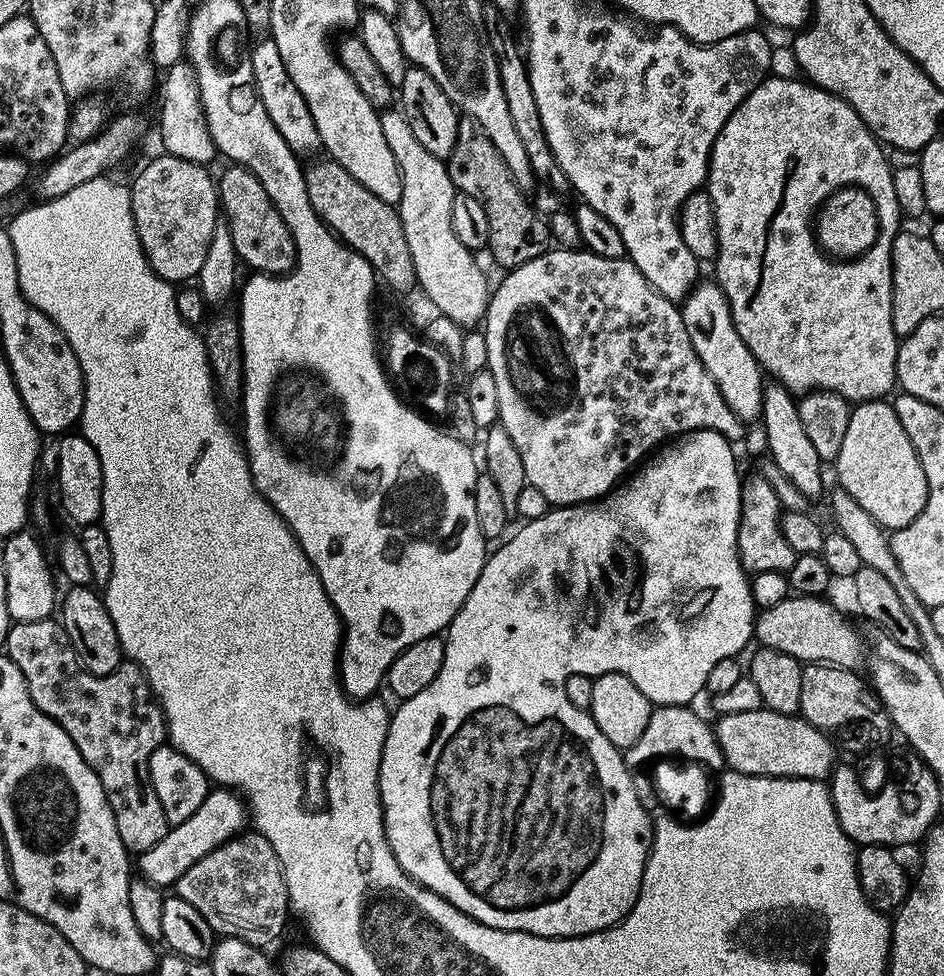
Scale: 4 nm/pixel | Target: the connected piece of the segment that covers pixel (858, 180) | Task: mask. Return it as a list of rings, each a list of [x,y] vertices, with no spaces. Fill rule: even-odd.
[[[772,76],[749,92],[746,99],[741,102],[730,114],[726,126],[718,134],[712,147],[712,157],[708,160],[708,178],[706,191],[712,199],[714,214],[716,215],[716,229],[718,230],[718,246],[714,267],[716,267],[715,283],[726,294],[730,314],[734,318],[734,326],[738,334],[742,334],[742,342],[750,346],[750,354],[760,364],[761,369],[775,383],[780,384],[793,394],[807,394],[810,392],[836,392],[849,402],[863,402],[865,400],[884,400],[891,388],[897,387],[896,382],[896,349],[898,337],[894,330],[892,317],[892,243],[897,232],[901,231],[902,213],[900,203],[894,194],[893,165],[888,165],[884,157],[885,149],[881,141],[870,129],[864,125],[862,118],[840,96],[833,96],[824,92],[811,82],[795,78],[787,80]],[[846,187],[861,188],[874,202],[877,208],[877,220],[880,223],[880,232],[872,248],[857,256],[855,259],[833,258],[817,243],[814,231],[814,217],[818,209],[833,192]]]

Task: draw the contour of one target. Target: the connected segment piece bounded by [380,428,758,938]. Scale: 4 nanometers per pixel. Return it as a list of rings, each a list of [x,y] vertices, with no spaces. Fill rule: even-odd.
[[[709,428],[686,432],[682,438],[661,447],[639,471],[629,475],[608,495],[586,504],[556,506],[542,518],[521,523],[521,528],[516,533],[513,531],[499,545],[501,548],[485,559],[482,574],[478,574],[478,582],[474,582],[474,590],[470,590],[466,602],[462,602],[458,614],[454,614],[447,626],[446,658],[442,658],[438,678],[434,678],[426,690],[414,694],[414,698],[399,701],[388,722],[388,737],[380,763],[384,837],[394,858],[398,858],[398,866],[402,866],[411,880],[418,881],[486,926],[507,932],[529,932],[535,936],[563,938],[600,932],[614,927],[636,905],[654,824],[651,819],[648,821],[649,809],[636,796],[633,773],[625,766],[621,749],[615,748],[610,738],[598,730],[588,712],[578,710],[578,706],[566,698],[566,678],[574,674],[595,677],[605,670],[657,668],[660,672],[668,672],[669,686],[684,688],[683,699],[692,702],[699,692],[705,691],[704,683],[710,678],[710,670],[714,670],[715,664],[731,656],[739,657],[748,640],[750,644],[758,609],[752,600],[749,573],[745,572],[738,554],[742,476],[736,473],[736,456],[732,448],[733,441]]]

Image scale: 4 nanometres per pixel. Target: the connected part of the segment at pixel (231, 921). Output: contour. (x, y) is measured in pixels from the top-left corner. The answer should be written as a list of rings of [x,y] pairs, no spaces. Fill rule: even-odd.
[[[245,830],[232,840],[227,840],[222,846],[210,850],[182,878],[178,878],[174,885],[175,895],[181,896],[206,922],[210,922],[213,933],[217,937],[233,936],[242,938],[242,942],[250,942],[256,948],[267,949],[284,932],[290,917],[288,903],[288,887],[282,866],[278,862],[278,854],[274,854],[274,846],[260,832]]]

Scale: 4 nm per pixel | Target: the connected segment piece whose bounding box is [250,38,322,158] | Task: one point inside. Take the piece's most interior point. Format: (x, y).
(283, 101)

